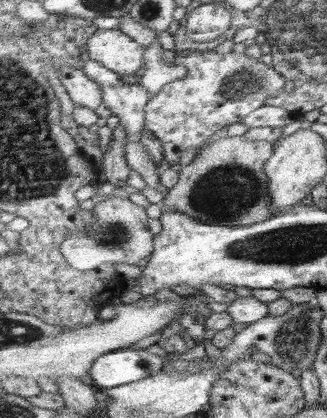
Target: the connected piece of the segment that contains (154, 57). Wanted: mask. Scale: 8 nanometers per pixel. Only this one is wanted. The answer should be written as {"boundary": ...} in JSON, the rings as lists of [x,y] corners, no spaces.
{"boundary":[[[154,41],[144,48],[143,76],[140,83],[151,93],[151,99],[167,84],[187,76],[187,69],[176,63],[164,62],[162,45]]]}

